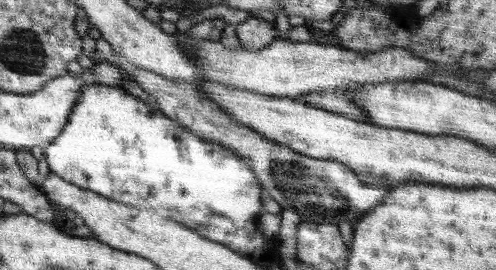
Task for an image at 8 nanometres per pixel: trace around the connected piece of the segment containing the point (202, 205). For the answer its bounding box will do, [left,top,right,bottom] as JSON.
[45,84,264,227]

